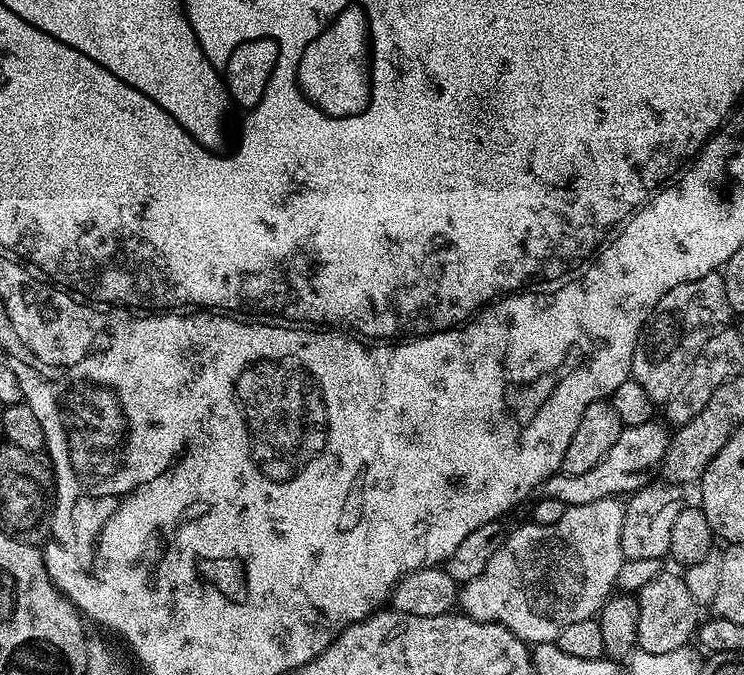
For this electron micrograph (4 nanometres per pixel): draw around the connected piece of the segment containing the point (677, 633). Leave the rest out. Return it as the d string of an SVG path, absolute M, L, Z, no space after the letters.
M679 575L655 576L646 586L642 586L636 596L638 602L638 638L639 651L646 654L670 654L674 650L685 647L695 637L701 623L701 609L690 598L690 590L686 590L686 582Z

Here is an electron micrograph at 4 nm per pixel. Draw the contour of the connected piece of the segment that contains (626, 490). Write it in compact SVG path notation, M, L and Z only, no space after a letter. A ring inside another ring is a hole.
M656 418L642 426L621 427L618 442L610 446L606 458L602 458L602 462L598 462L594 470L586 470L586 474L577 476L559 471L549 480L544 481L542 496L554 498L565 506L627 497L631 493L640 491L641 488L647 488L657 479L664 463L664 455L668 452L669 439L669 425L664 422L659 424L659 419Z

